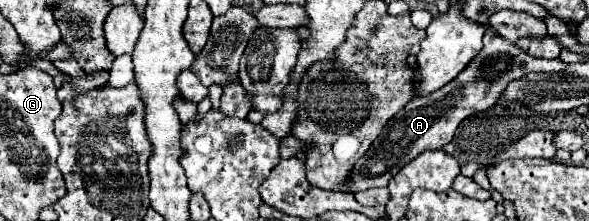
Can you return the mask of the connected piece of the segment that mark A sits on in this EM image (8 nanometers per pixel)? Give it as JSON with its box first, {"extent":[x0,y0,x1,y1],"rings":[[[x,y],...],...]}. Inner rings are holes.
{"extent":[346,28,568,190],"rings":[[[492,28],[486,30],[484,34],[484,48],[480,54],[452,80],[448,82],[442,90],[436,90],[424,98],[412,98],[404,110],[400,110],[382,130],[382,134],[372,142],[368,154],[364,154],[354,170],[350,180],[346,182],[348,190],[368,190],[368,188],[378,188],[378,186],[388,186],[392,176],[406,166],[410,160],[420,156],[426,150],[436,150],[446,146],[458,124],[472,116],[474,112],[488,110],[490,106],[496,104],[500,98],[500,90],[504,90],[512,80],[522,78],[528,72],[560,72],[566,70],[568,64],[562,62],[560,58],[556,60],[538,60],[534,56],[524,54],[514,42],[508,42],[506,38],[500,38]]]}

